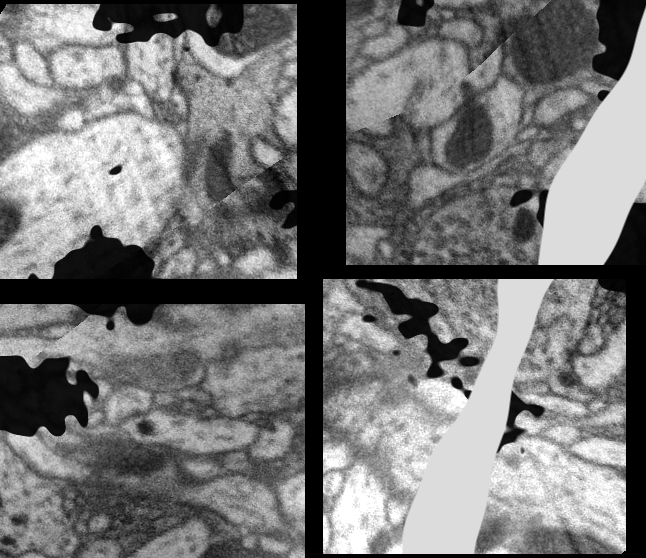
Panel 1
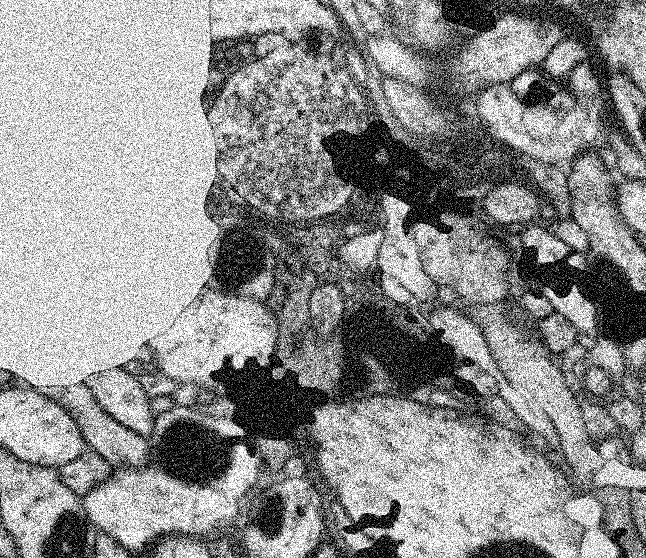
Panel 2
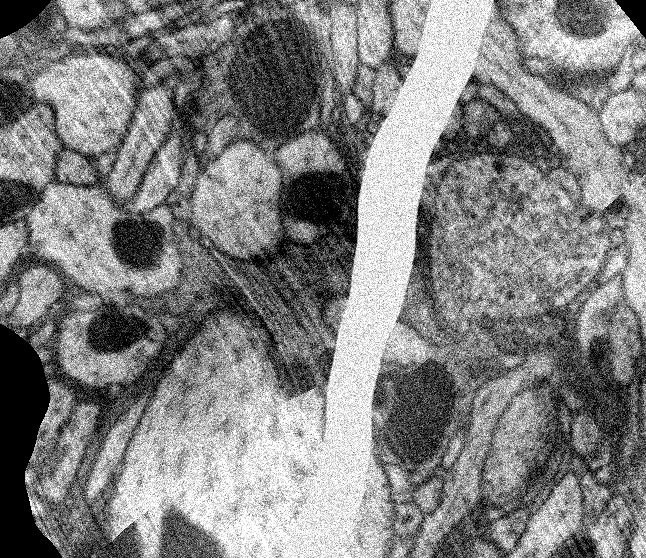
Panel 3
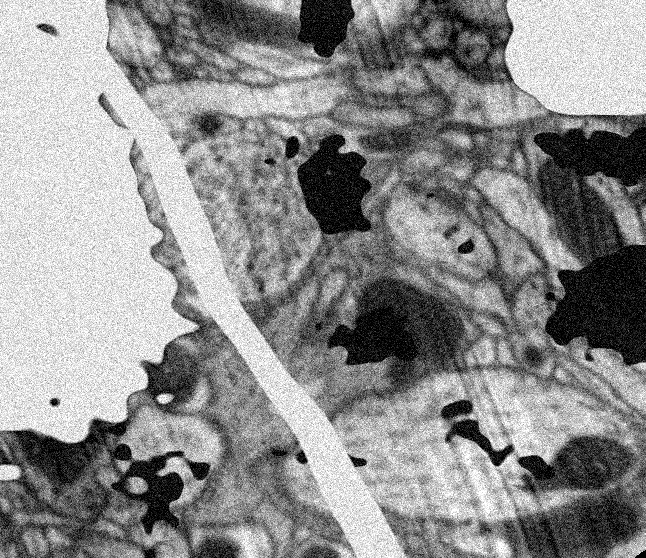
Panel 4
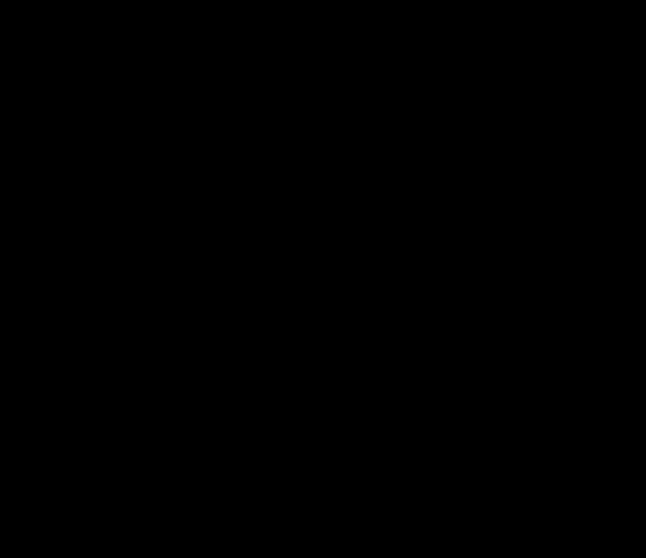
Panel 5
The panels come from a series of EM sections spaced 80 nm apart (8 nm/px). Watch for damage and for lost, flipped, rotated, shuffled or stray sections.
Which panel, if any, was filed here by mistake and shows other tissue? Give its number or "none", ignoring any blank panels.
none

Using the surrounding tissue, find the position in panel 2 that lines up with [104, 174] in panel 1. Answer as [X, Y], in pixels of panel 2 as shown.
[414, 504]

